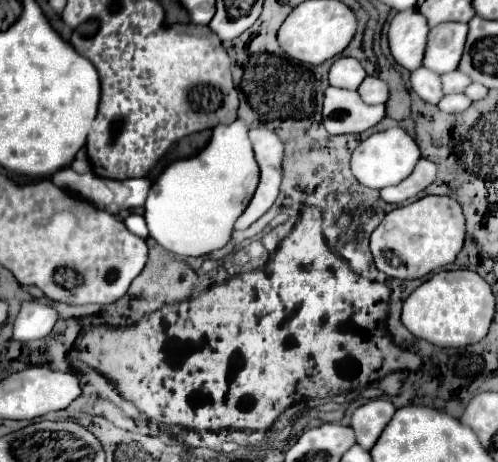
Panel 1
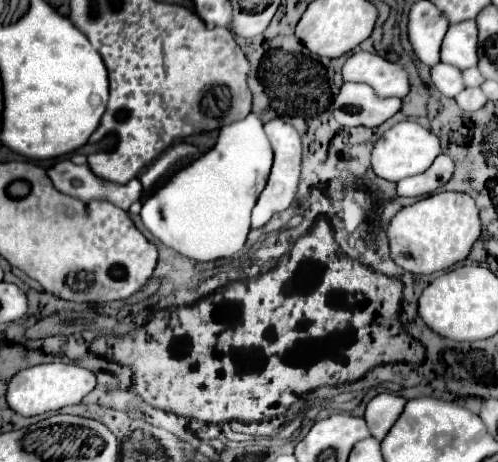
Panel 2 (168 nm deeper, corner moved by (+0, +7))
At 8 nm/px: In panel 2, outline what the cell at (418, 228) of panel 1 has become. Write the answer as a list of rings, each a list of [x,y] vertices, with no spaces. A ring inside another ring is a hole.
[[[439,192],[439,194],[431,194],[427,198],[421,198],[411,206],[403,206],[391,218],[391,222],[387,226],[391,260],[399,268],[403,268],[407,272],[415,272],[415,274],[433,274],[433,272],[453,266],[453,254],[469,254],[469,250],[471,250],[473,242],[479,238],[479,234],[481,234],[479,210],[477,210],[473,198],[463,192]]]

